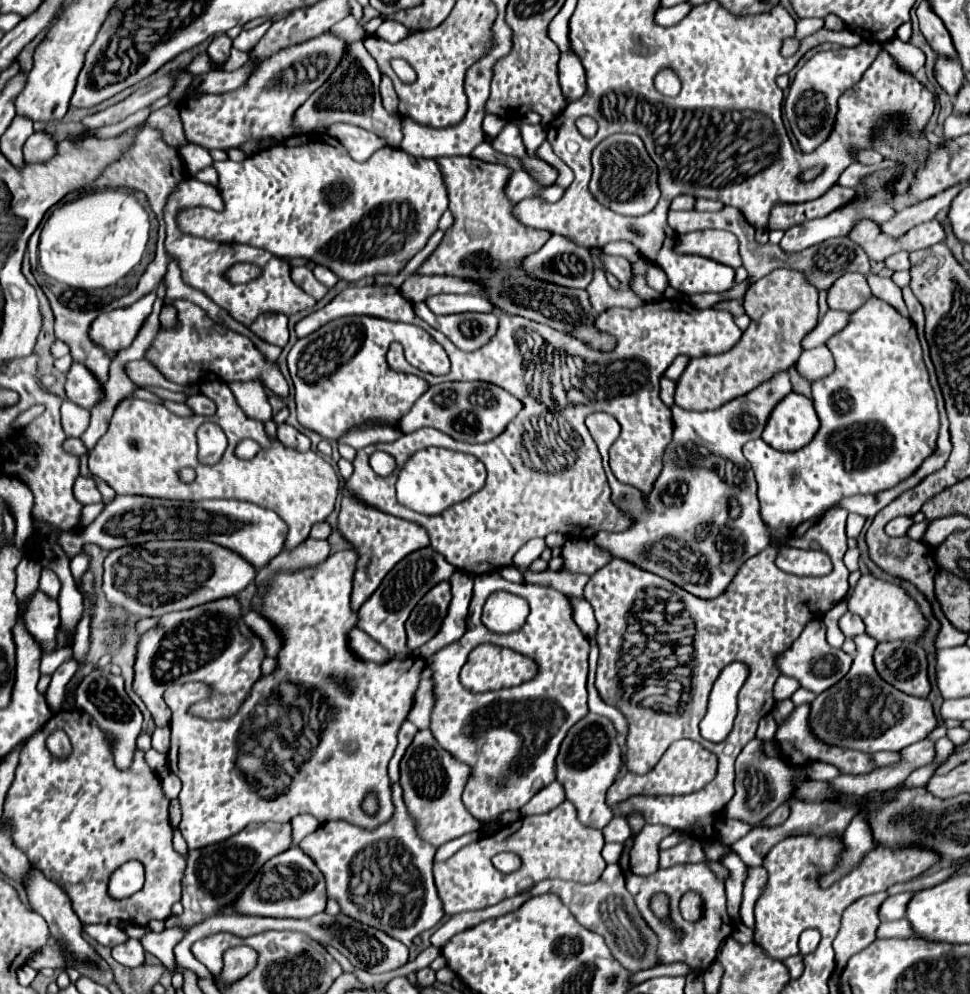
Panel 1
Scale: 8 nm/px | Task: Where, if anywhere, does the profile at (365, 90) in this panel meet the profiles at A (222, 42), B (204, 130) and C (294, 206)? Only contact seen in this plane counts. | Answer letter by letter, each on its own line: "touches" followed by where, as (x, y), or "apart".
A: apart
B: touches (319, 86)
C: touches (307, 131)

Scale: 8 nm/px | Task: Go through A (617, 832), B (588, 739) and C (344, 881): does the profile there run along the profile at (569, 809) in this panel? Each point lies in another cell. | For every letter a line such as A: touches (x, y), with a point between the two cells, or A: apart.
A: touches (603, 836)
B: touches (578, 817)
C: touches (437, 888)

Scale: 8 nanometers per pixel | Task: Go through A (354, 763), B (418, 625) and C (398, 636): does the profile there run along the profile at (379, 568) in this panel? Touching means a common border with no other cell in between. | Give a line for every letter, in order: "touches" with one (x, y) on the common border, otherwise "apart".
A: touches (352, 581)
B: apart
C: touches (388, 572)

